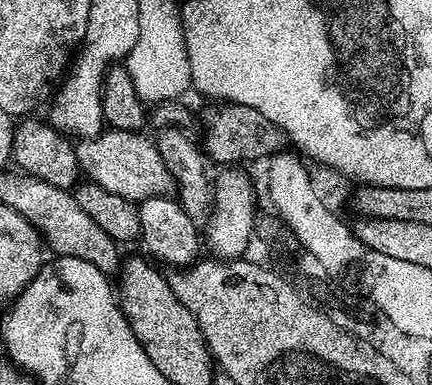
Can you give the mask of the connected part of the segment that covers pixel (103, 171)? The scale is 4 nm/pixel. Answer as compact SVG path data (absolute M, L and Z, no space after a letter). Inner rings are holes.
M106 128L101 134L79 141L76 149L81 173L89 181L100 184L100 188L108 188L108 192L124 196L124 200L135 204L141 204L145 198L169 195L176 186L174 177L165 166L155 143L144 135L142 132Z

